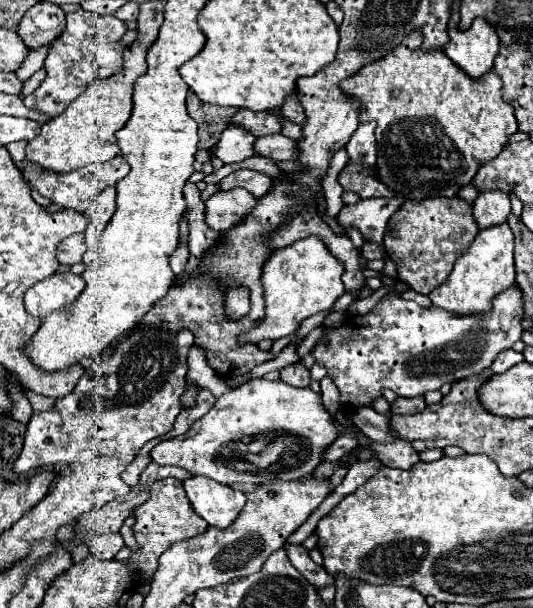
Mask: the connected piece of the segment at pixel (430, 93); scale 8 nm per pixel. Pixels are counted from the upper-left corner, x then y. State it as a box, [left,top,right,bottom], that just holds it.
[341,32,517,200]

